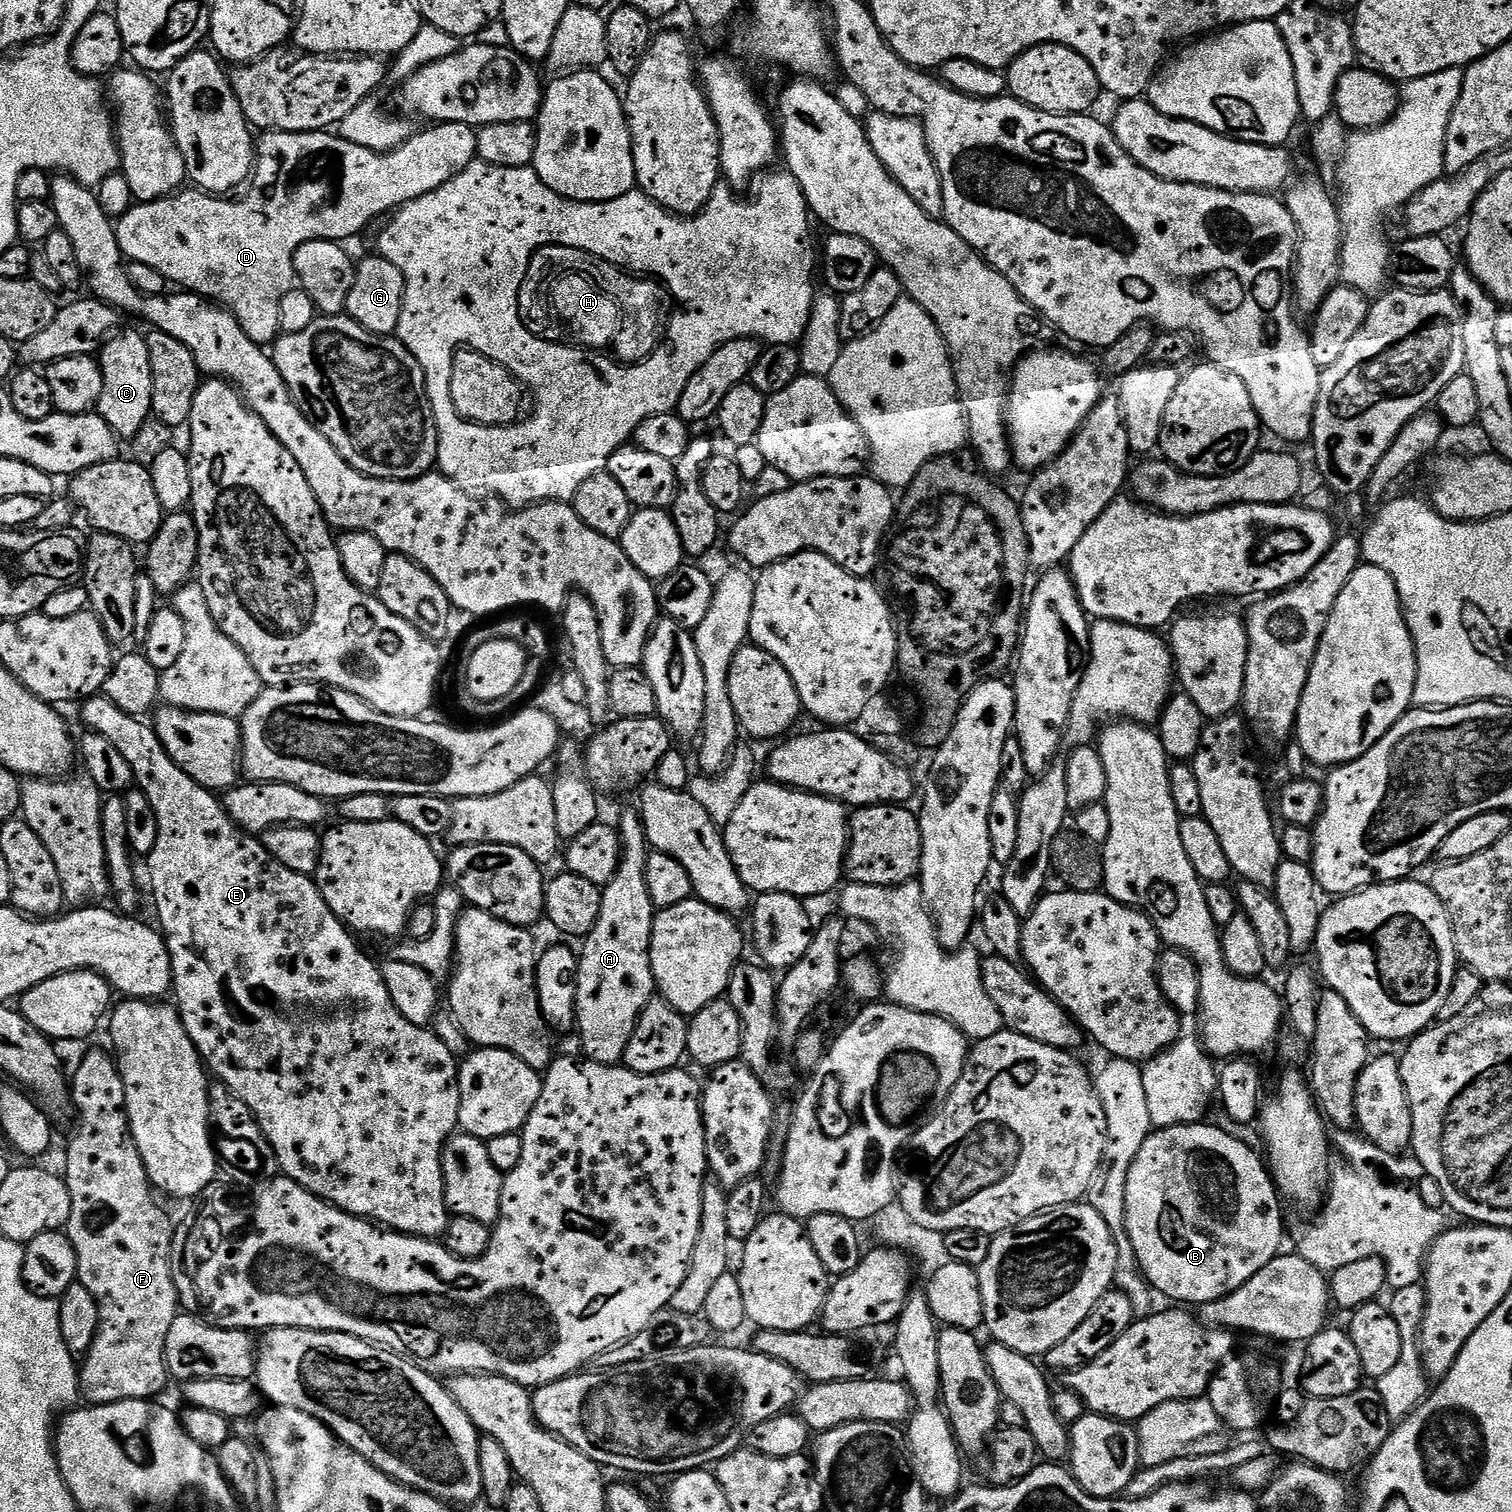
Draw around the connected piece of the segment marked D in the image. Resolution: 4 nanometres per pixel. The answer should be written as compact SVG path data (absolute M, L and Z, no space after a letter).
M436 122L428 126L425 132L419 132L417 131L409 136L406 142L402 142L396 148L391 148L388 152L375 152L366 146L358 146L354 142L345 140L343 136L333 134L328 130L323 132L263 133L258 140L256 166L252 179L246 188L248 193L241 200L232 201L232 198L209 196L199 190L191 190L192 192L181 190L175 196L166 200L155 200L149 204L133 203L131 210L115 221L120 255L131 262L142 262L145 266L154 266L154 270L158 270L158 274L167 278L169 285L202 296L205 301L215 302L217 305L223 306L232 313L232 317L240 323L242 330L246 330L246 334L255 344L271 345L281 335L278 320L278 302L282 302L282 297L293 288L298 280L294 270L294 254L298 250L298 246L302 246L311 240L348 242L351 236L358 235L367 224L374 223L379 216L385 215L384 217L387 217L393 210L403 208L414 198L422 198L422 194L430 194L430 190L438 190L438 186L446 186L446 182L450 182L450 178L462 174L462 170L466 170L466 166L470 166L472 161L477 159L476 132L471 124L441 124Z

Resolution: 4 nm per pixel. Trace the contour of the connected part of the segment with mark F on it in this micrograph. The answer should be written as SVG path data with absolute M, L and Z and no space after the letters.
M96 1048L93 1052L88 1052L80 1060L80 1065L76 1068L76 1073L70 1076L70 1091L72 1094L72 1106L76 1116L76 1129L72 1132L72 1137L68 1140L68 1153L64 1156L64 1172L62 1179L70 1190L70 1218L66 1225L66 1235L68 1241L74 1246L76 1251L76 1274L78 1282L94 1294L94 1302L98 1302L98 1334L90 1346L87 1356L83 1357L79 1365L80 1391L83 1399L89 1405L113 1404L119 1400L152 1400L170 1381L168 1363L164 1355L166 1354L166 1334L170 1334L170 1326L174 1326L174 1318L178 1314L178 1297L176 1294L176 1284L172 1280L172 1259L174 1256L174 1240L172 1244L172 1220L156 1205L157 1197L154 1189L148 1183L146 1166L142 1162L142 1154L138 1154L138 1146L132 1137L132 1131L128 1125L128 1113L126 1112L126 1086L122 1082L122 1074L117 1066L111 1051Z

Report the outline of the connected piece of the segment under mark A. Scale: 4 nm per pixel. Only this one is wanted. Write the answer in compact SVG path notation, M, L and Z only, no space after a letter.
M632 810L632 812L626 813L621 818L620 824L618 823L618 831L620 834L620 865L614 874L614 878L610 878L610 882L603 885L602 910L598 914L598 922L594 926L594 930L583 941L584 949L579 949L578 967L576 969L576 1028L578 1033L580 1032L580 1044L584 1047L583 1055L599 1064L611 1064L613 1066L619 1065L623 1061L626 1046L634 1034L634 1026L638 1022L642 1010L648 1005L649 1000L653 999L656 987L656 979L652 977L652 967L650 966L650 942L652 941L654 909L650 902L650 892L646 890L646 862L648 861L650 845L648 843L648 835L644 829L644 821L639 811Z

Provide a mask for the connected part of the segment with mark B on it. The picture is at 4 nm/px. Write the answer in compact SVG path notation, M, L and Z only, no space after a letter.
M1201 1122L1197 1124L1174 1125L1170 1128L1157 1128L1151 1136L1142 1142L1142 1150L1138 1150L1138 1158L1134 1158L1134 1166L1130 1166L1130 1178L1126 1182L1126 1230L1128 1240L1134 1246L1134 1254L1140 1263L1140 1270L1157 1293L1169 1296L1172 1300L1181 1300L1181 1305L1203 1306L1238 1290L1262 1266L1266 1266L1278 1255L1281 1255L1284 1244L1284 1212L1280 1209L1281 1197L1276 1185L1272 1183L1269 1169L1252 1150L1252 1144L1240 1139L1239 1135L1224 1132L1215 1123Z

